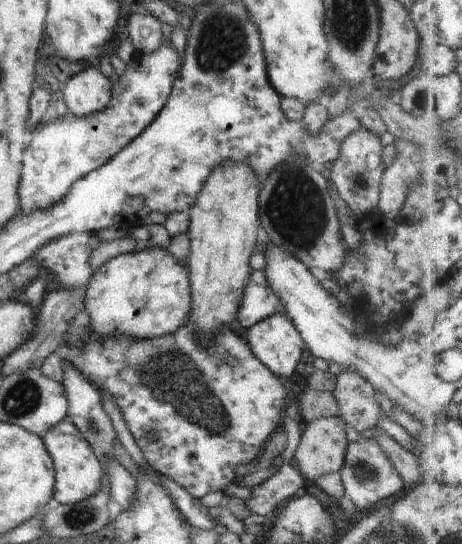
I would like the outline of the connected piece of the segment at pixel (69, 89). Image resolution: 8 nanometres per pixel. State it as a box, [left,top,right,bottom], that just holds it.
[62,66,112,116]

